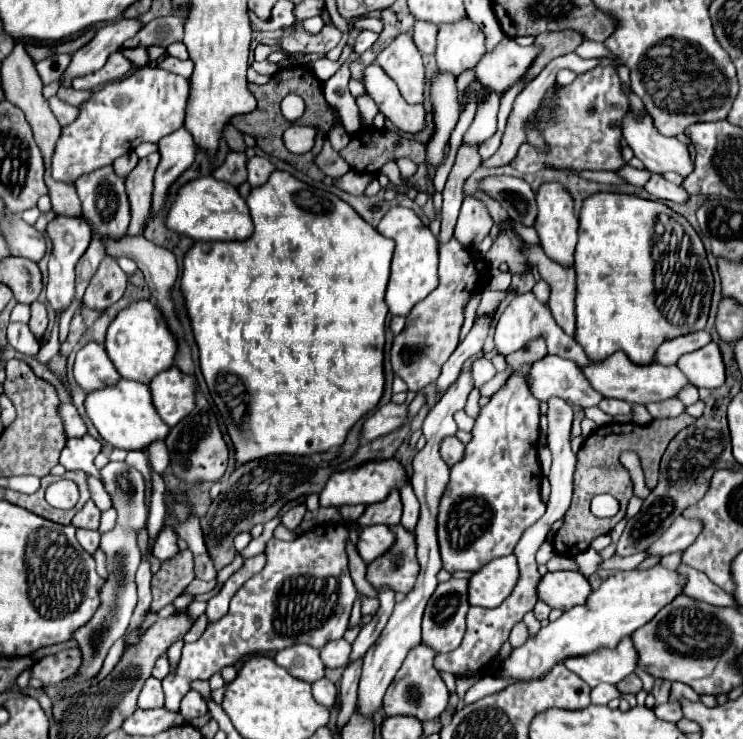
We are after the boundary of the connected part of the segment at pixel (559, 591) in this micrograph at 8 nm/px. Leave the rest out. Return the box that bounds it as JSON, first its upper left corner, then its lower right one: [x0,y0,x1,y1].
[539,572,591,610]

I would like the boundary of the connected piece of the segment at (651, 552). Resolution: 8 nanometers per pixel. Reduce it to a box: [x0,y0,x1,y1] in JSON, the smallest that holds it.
[647,516,701,556]

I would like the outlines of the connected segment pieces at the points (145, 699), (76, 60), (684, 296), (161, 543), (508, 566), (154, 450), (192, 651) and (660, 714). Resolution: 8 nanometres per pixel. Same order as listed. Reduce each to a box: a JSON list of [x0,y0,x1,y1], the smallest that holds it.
[[139,676,163,708],[59,18,141,84],[575,192,713,364],[153,526,179,560],[469,554,519,608],[147,440,169,474],[163,522,357,712],[653,702,683,722]]

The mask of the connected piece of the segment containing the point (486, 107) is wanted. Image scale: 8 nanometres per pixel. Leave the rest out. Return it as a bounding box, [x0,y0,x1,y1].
[463,94,499,146]

